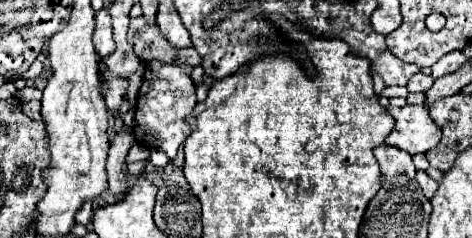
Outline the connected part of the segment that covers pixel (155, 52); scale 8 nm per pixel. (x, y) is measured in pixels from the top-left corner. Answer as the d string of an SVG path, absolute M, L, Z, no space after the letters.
M143 17L131 19L127 39L129 39L129 45L135 49L137 57L141 57L145 61L159 59L159 61L171 63L171 65L185 65L185 63L189 63L193 67L201 65L201 57L199 57L199 53L195 53L193 47L175 49L159 33L157 23L151 25Z

